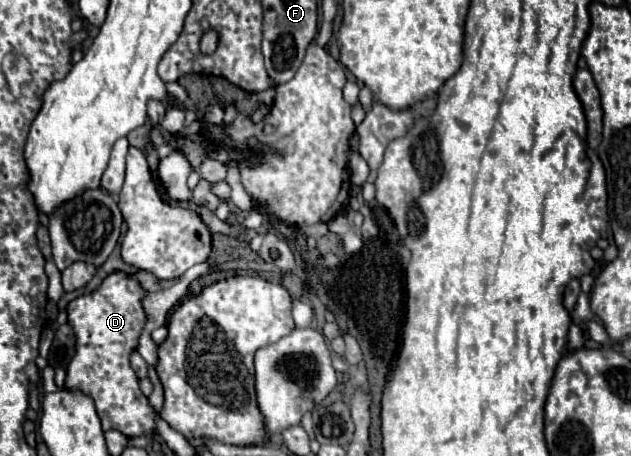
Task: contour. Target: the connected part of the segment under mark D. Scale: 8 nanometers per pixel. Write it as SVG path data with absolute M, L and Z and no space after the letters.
M124 271L110 273L102 285L68 303L68 325L76 325L76 355L66 367L66 389L80 391L94 399L102 429L118 429L126 437L148 435L156 429L154 409L138 387L138 377L130 367L130 353L138 347L138 337L146 323L142 299L146 291Z

